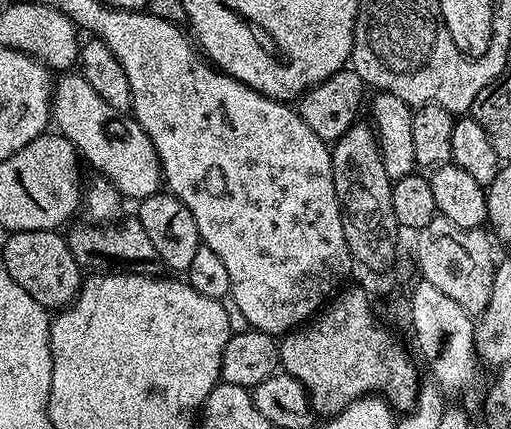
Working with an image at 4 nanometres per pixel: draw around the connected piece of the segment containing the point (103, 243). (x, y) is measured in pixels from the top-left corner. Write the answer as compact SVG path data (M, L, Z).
M129 219L122 225L117 223L88 223L77 225L67 233L69 250L78 265L85 271L102 273L148 273L157 275L163 266L159 259L159 251L151 244L147 231L143 231L143 223Z

